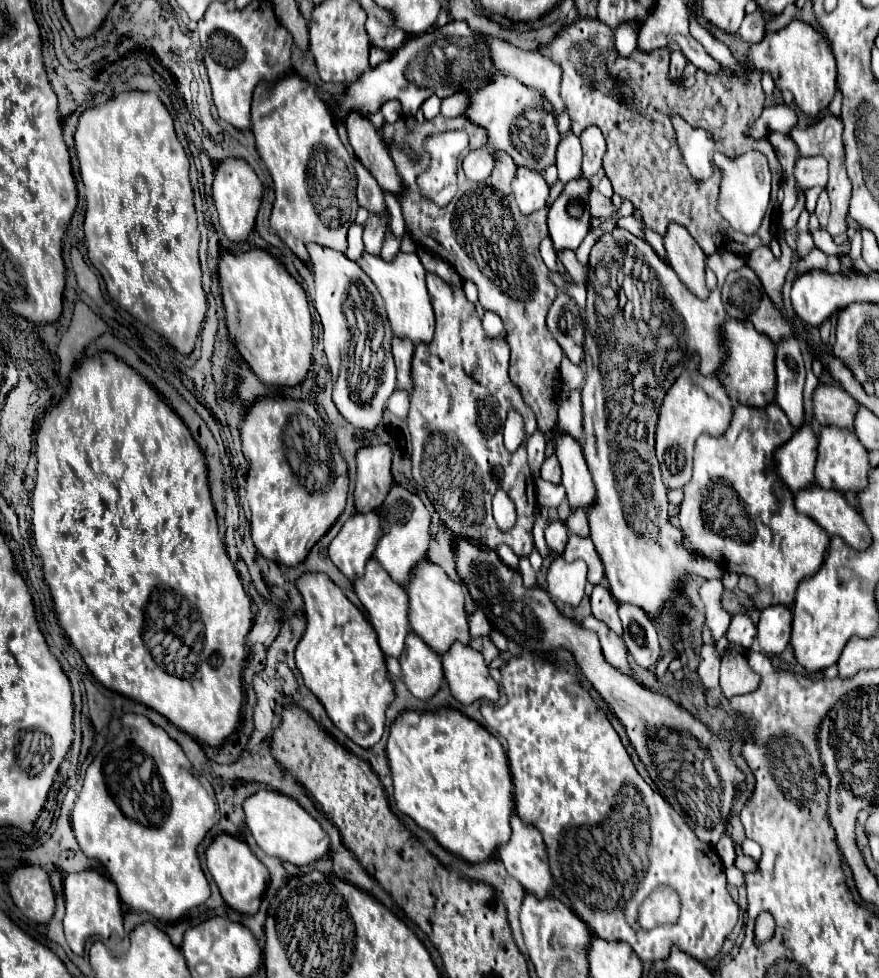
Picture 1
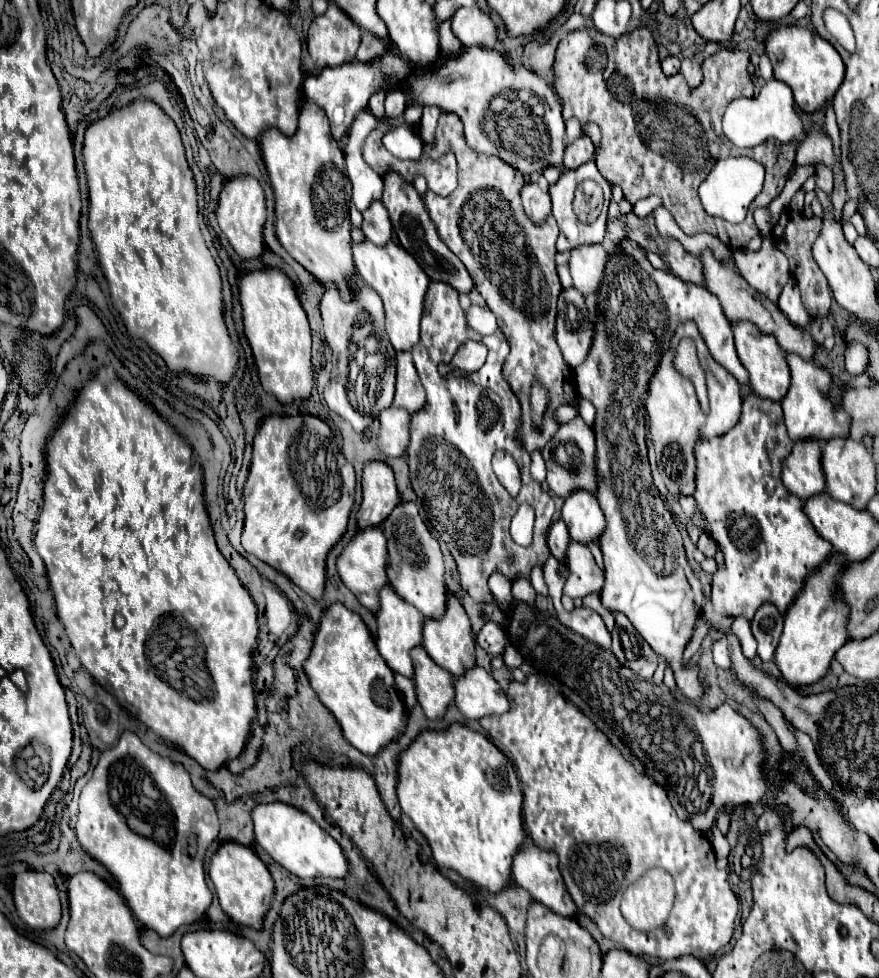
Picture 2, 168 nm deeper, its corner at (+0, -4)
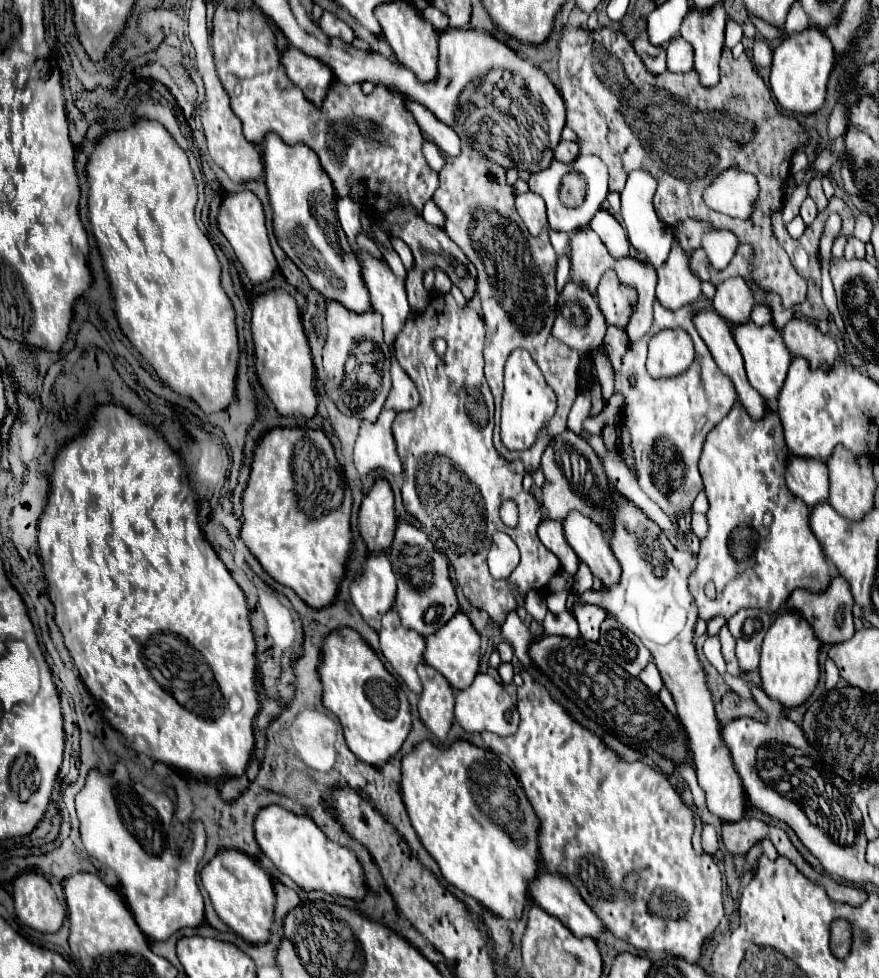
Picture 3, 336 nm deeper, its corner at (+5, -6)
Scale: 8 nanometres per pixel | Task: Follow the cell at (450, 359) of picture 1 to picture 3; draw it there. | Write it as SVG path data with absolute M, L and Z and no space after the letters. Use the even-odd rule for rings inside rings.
M450 294L436 296L430 300L428 308L422 314L410 314L402 334L396 338L396 360L412 378L420 392L420 404L414 410L400 412L394 420L392 434L396 442L398 456L404 466L404 484L402 484L402 500L404 508L422 524L426 532L432 534L432 540L438 548L446 548L446 556L450 564L454 564L456 582L462 588L466 600L474 606L484 610L490 620L502 626L508 612L516 610L524 604L524 598L530 590L544 592L552 576L560 572L558 558L540 542L536 536L536 528L542 522L542 506L534 498L534 494L524 492L522 476L524 466L522 462L506 462L496 448L492 446L492 428L494 428L494 402L490 388L484 380L484 358L480 342L480 322L476 320L476 312L466 304L460 308ZM436 338L444 338L448 342L448 350L444 358L432 360L432 342ZM504 500L514 500L518 504L518 524L514 528L506 526L500 516L498 508ZM494 532L506 532L520 548L520 564L506 580L496 580L490 576L486 566L486 556L492 544ZM514 584L518 592L512 592L508 586Z

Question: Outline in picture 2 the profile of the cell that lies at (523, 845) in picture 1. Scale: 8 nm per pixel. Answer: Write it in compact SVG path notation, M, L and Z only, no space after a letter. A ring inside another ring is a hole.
M525 840L525 844L521 846L521 850L513 856L513 866L511 866L511 876L513 882L521 888L525 888L531 898L539 904L545 904L547 908L551 908L553 912L561 914L561 916L573 916L577 912L577 906L573 904L563 880L561 880L561 872L559 872L559 860L557 854L551 850L541 850L539 846L535 846L531 840Z

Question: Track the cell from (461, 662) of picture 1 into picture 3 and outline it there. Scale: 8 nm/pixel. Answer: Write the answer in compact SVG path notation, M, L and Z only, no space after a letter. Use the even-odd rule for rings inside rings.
M478 674L474 682L456 694L456 722L466 732L496 732L498 736L510 736L518 730L518 712L510 694L492 676Z

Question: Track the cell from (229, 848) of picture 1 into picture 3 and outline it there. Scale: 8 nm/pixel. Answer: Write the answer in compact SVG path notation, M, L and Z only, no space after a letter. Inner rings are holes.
M220 850L200 872L202 884L212 900L218 918L250 944L266 944L274 922L274 884L262 866L236 850Z

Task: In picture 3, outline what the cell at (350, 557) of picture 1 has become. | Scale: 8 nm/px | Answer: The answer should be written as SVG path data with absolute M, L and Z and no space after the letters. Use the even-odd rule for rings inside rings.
M386 554L368 556L364 572L350 586L352 602L370 628L380 630L382 616L394 608L396 576Z

